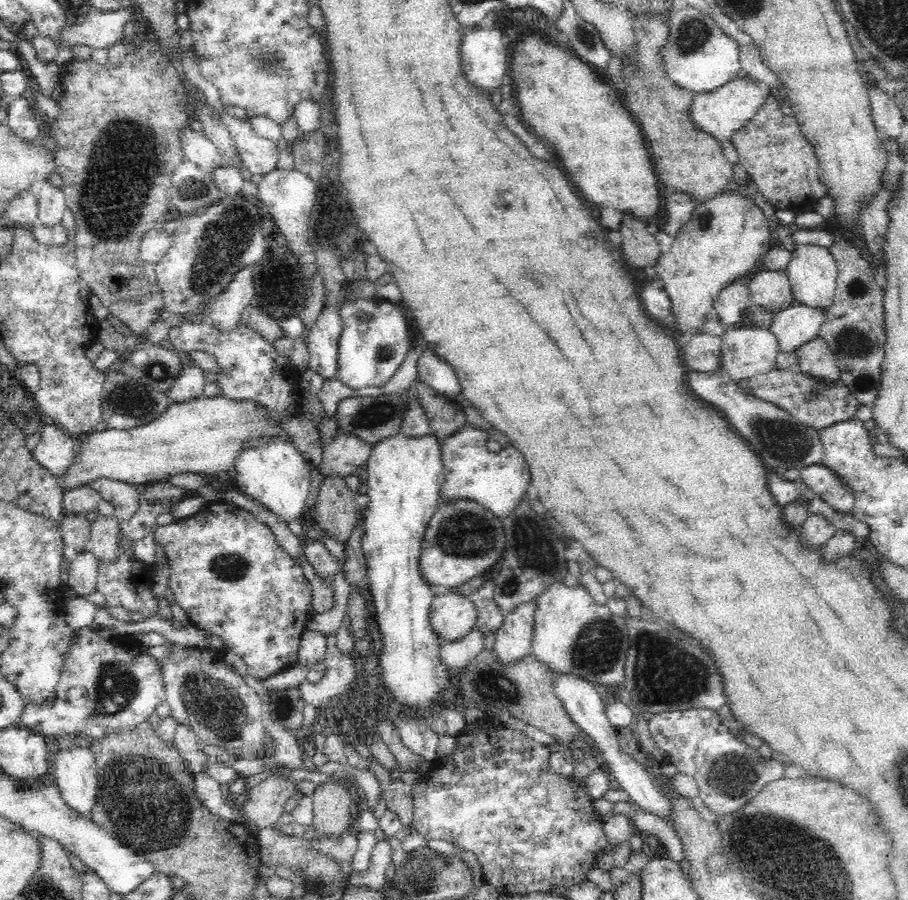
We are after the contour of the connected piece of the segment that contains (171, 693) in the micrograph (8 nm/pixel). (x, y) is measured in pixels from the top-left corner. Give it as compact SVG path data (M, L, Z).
M167 641L166 644L168 648L170 648L170 652L168 652L168 656L164 656L164 658L160 658L157 660L157 666L159 666L159 674L161 674L161 682L163 682L163 687L165 688L165 702L169 705L172 711L172 716L178 719L179 724L188 725L190 729L196 734L196 737L199 738L200 742L203 744L212 744L213 746L219 748L226 748L228 750L228 754L232 754L236 760L245 760L245 759L264 759L264 747L262 747L262 738L264 738L265 726L262 724L262 711L263 711L263 703L262 698L260 698L260 694L252 688L252 686L248 686L246 684L246 678L244 675L236 674L234 672L234 668L230 667L230 665L226 664L222 658L218 660L218 658L213 657L213 652L209 650L204 650L201 648L194 647L184 647L178 646L178 644L172 644L172 642Z

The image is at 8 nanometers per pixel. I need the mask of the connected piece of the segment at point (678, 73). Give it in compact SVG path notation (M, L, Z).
M687 5L670 14L670 38L663 53L666 71L676 84L689 91L710 92L739 77L741 72L740 46L724 33L712 15Z

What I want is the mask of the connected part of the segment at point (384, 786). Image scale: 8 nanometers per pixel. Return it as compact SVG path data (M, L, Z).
M366 758L368 771L378 779L388 808L398 814L402 824L410 826L413 820L412 786L404 784L401 779L393 779L391 771L387 770L376 758Z

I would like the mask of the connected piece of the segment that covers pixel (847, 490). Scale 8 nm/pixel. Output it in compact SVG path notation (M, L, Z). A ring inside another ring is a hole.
M816 463L802 468L800 475L808 488L820 494L820 498L832 508L844 513L852 510L855 503L854 489L844 481L840 473L824 463Z

